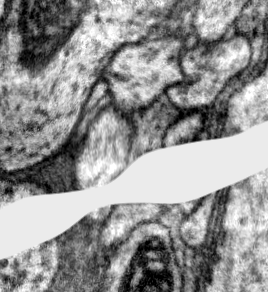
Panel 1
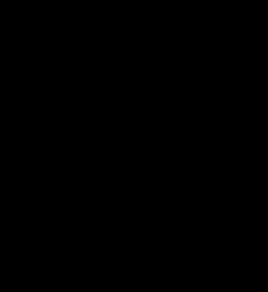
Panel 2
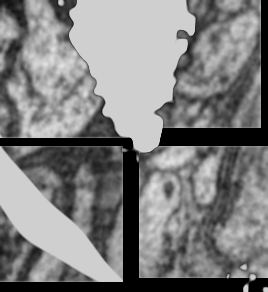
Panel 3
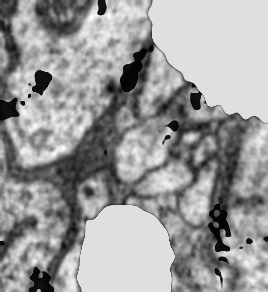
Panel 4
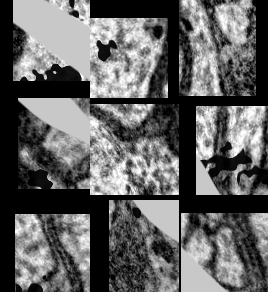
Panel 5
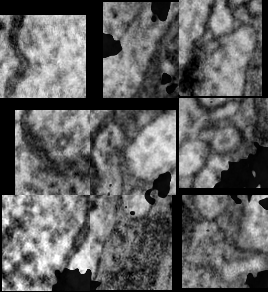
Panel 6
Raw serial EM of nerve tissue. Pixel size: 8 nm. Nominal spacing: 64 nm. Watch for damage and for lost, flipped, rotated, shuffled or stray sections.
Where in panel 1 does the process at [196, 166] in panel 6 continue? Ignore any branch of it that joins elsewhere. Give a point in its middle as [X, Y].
[125, 217]

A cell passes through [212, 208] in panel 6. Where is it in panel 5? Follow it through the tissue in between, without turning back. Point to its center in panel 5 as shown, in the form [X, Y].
[230, 268]

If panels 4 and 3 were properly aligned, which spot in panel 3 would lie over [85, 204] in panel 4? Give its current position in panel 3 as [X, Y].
[88, 180]

